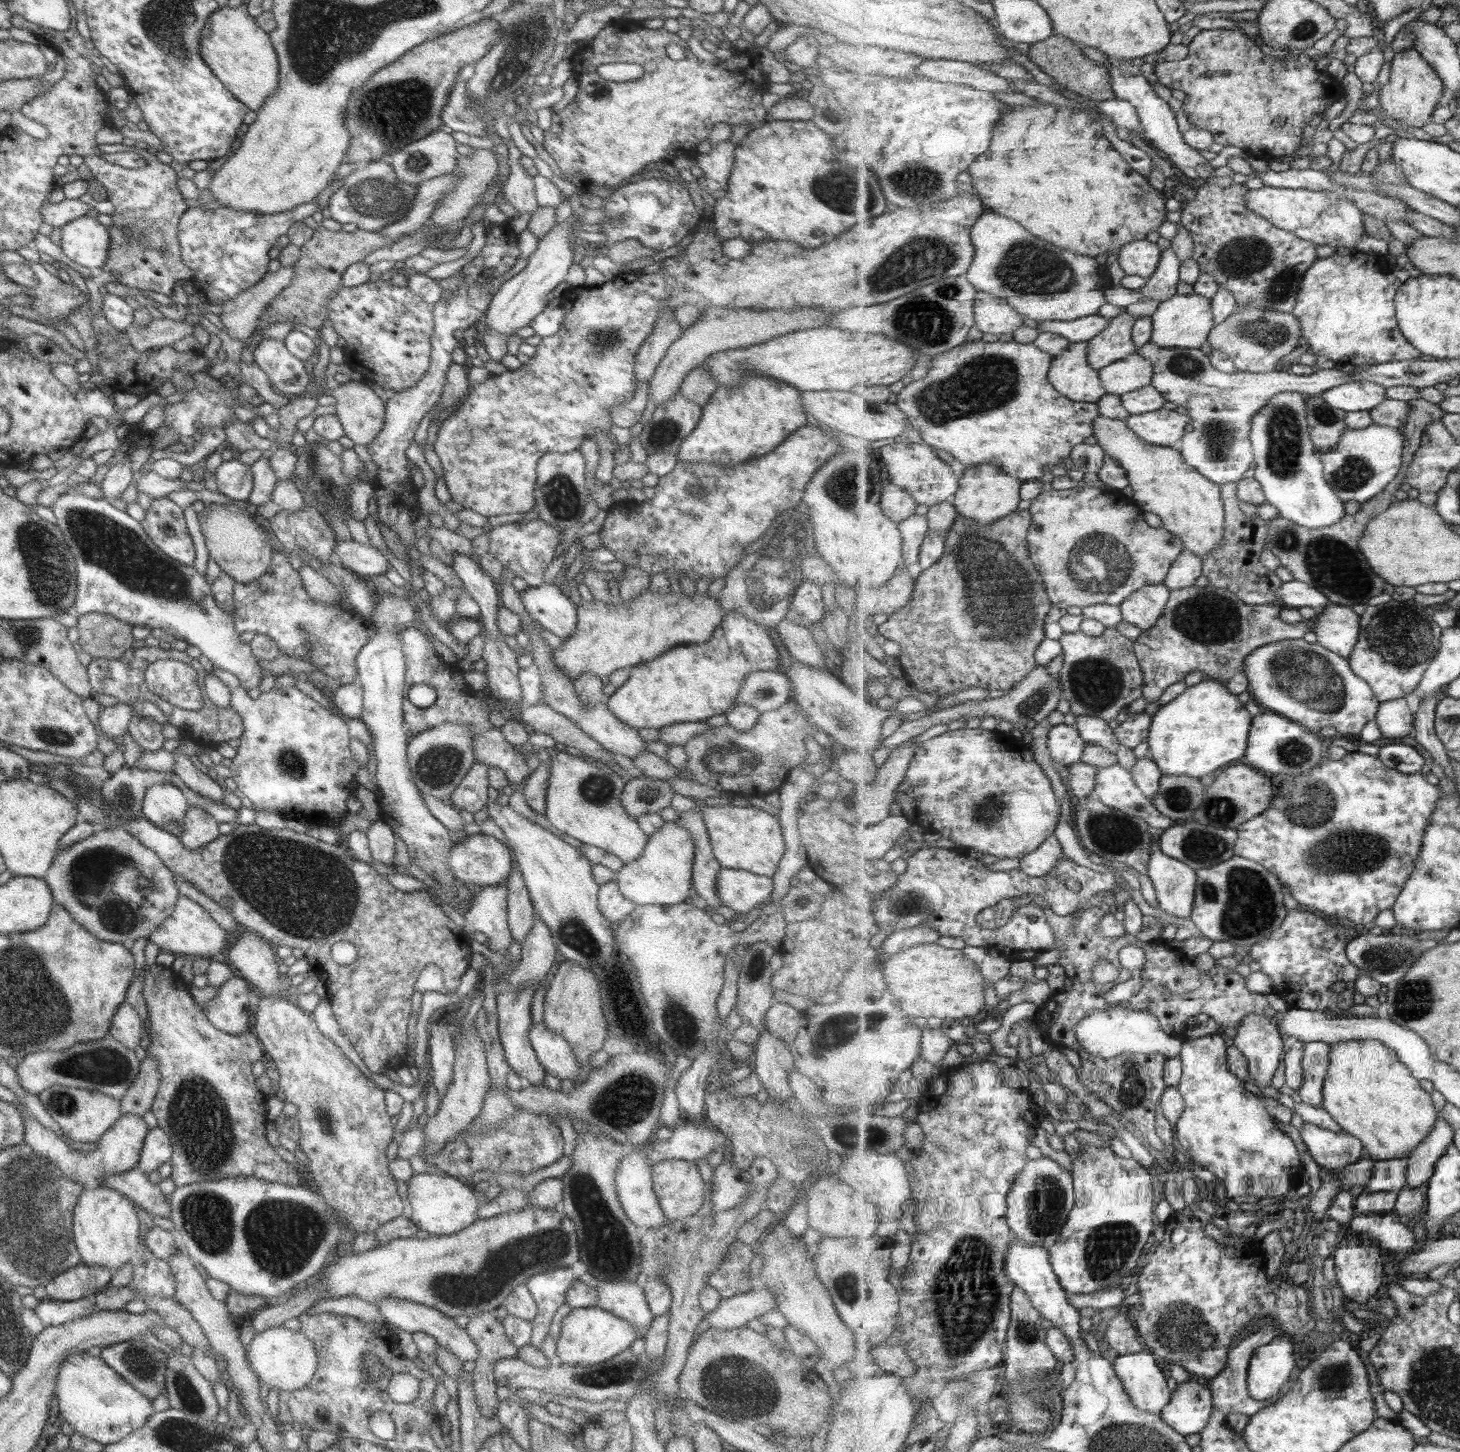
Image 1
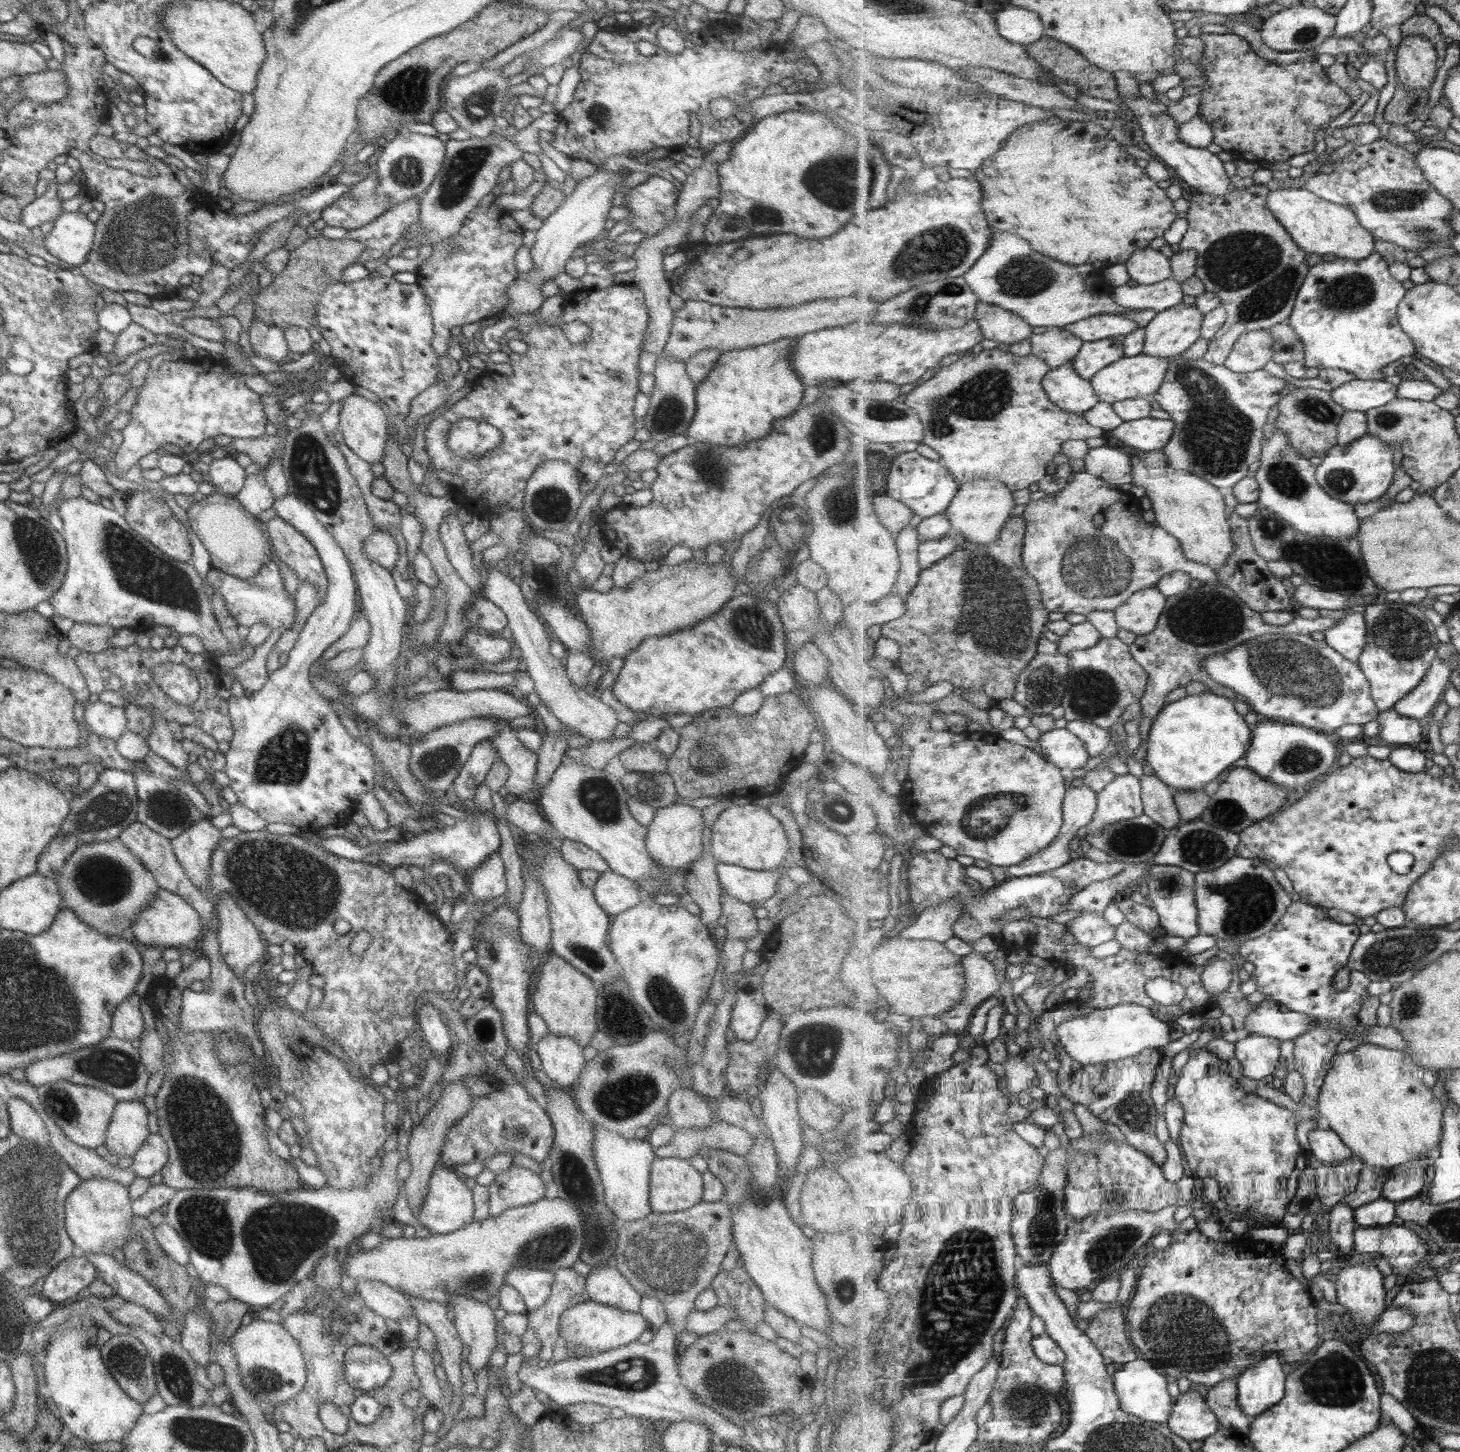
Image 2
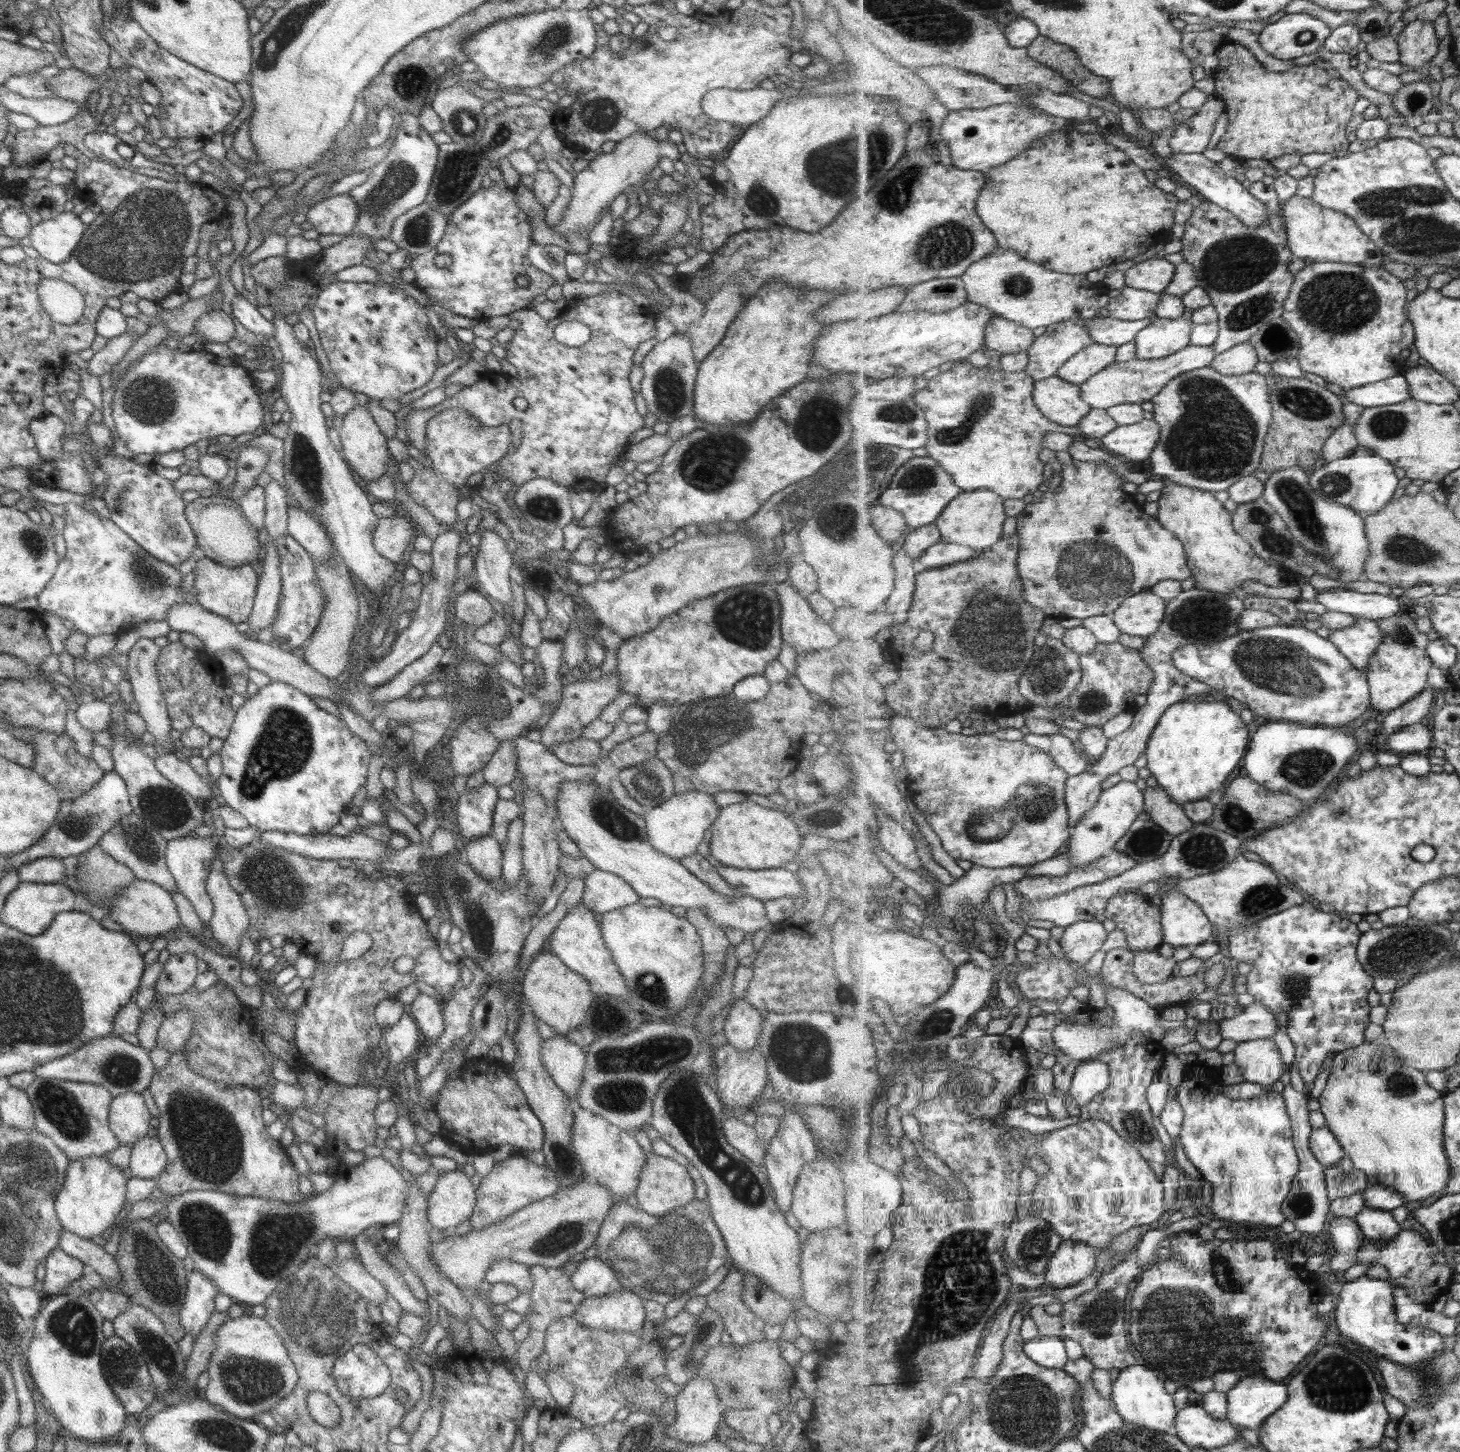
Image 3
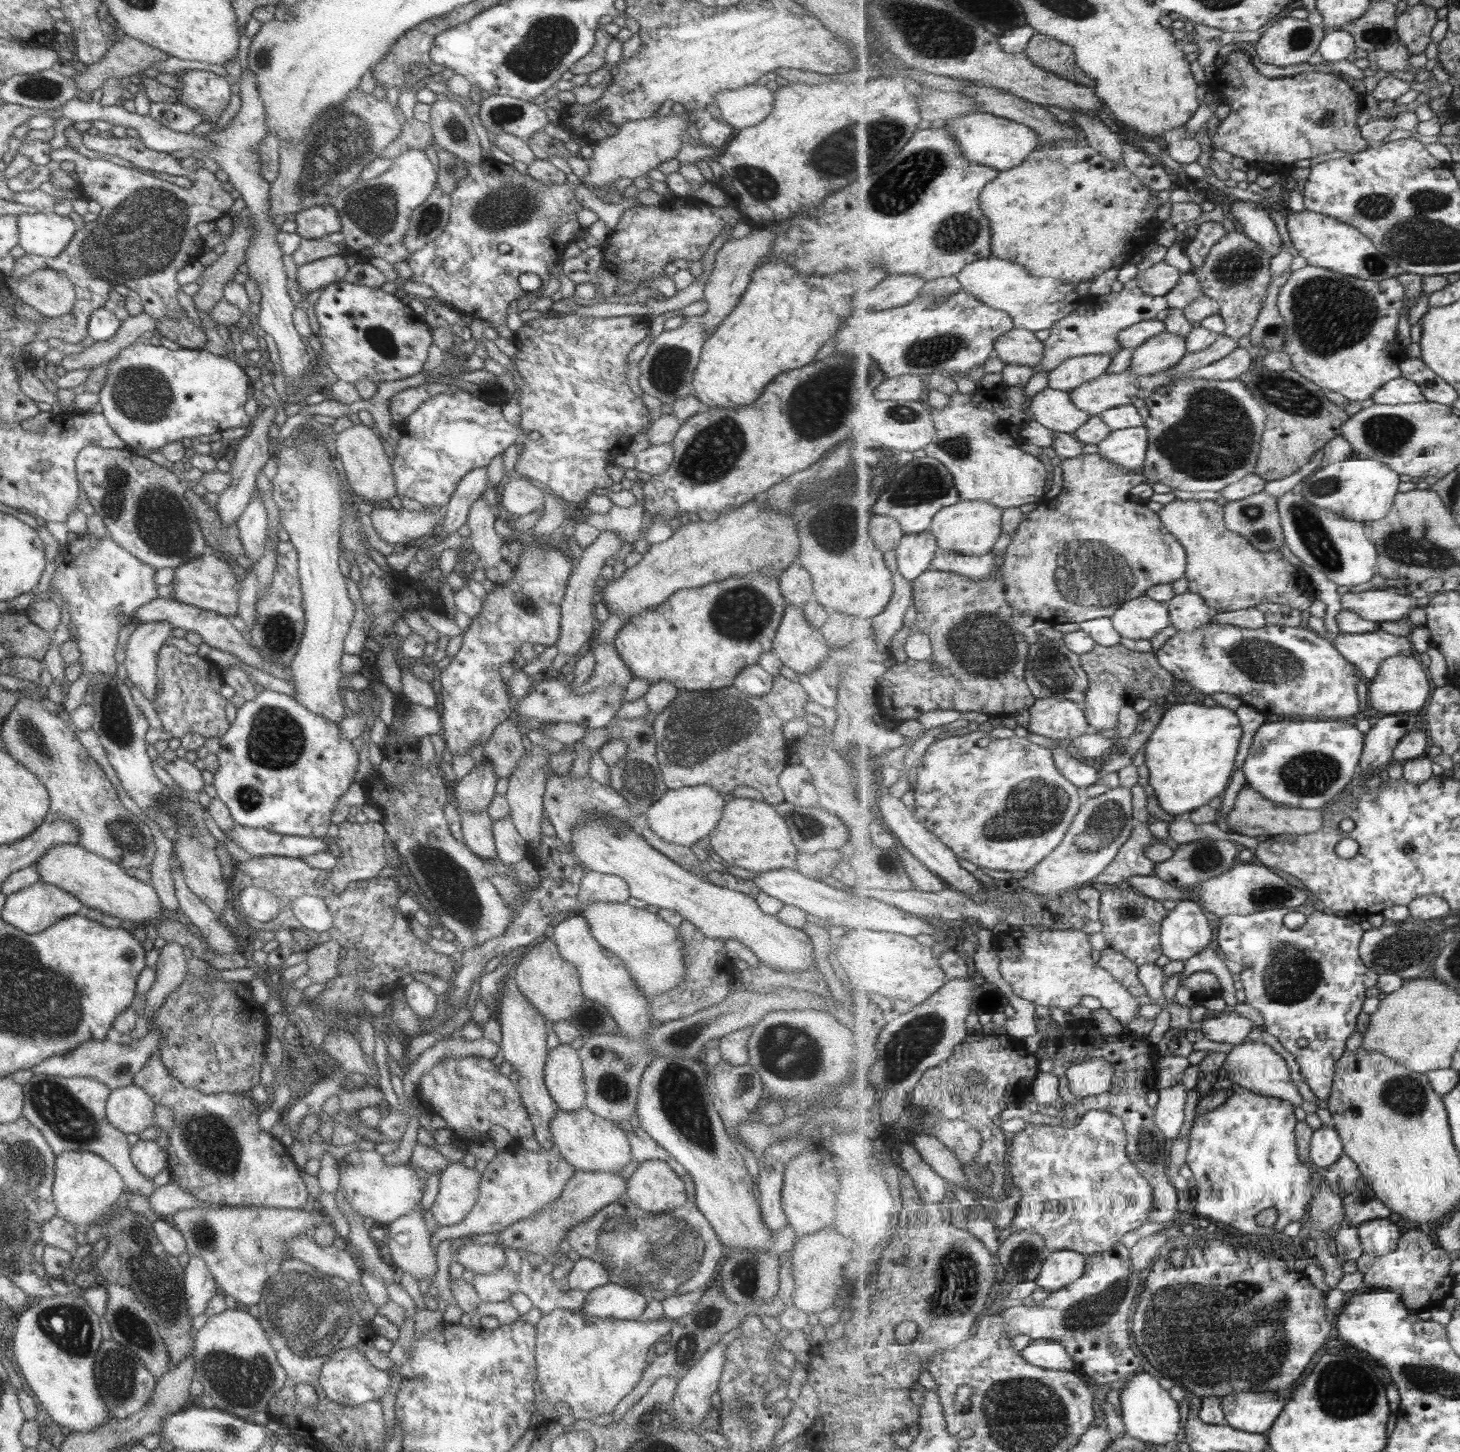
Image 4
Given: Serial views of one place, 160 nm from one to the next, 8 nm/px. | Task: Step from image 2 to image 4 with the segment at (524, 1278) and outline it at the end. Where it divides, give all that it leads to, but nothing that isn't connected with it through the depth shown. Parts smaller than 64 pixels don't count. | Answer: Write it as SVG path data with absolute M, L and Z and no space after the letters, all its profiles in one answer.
M466 1242L456 1250L457 1263L472 1274L489 1274L504 1266L505 1256L497 1244L483 1244L482 1246Z

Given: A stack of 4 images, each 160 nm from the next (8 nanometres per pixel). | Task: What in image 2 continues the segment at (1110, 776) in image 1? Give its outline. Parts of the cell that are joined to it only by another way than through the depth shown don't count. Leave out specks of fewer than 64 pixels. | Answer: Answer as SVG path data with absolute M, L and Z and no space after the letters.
M1134 774L1116 775L1109 786L1098 793L1098 809L1083 835L1104 831L1109 825L1144 813L1142 782Z

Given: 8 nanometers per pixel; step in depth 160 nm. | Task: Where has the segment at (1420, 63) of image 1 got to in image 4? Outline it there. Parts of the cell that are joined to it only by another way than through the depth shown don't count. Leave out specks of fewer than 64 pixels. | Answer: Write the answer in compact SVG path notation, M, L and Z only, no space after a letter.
M1422 1L1407 9L1398 16L1396 29L1399 42L1410 50L1410 53L1421 54L1431 44L1431 32L1437 24L1437 9Z

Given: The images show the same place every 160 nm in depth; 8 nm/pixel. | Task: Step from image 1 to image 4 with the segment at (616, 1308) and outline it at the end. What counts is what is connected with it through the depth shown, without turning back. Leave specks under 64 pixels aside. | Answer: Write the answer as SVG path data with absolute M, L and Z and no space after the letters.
M588 1258L577 1259L564 1279L571 1290L589 1292L608 1283L608 1272L602 1264Z

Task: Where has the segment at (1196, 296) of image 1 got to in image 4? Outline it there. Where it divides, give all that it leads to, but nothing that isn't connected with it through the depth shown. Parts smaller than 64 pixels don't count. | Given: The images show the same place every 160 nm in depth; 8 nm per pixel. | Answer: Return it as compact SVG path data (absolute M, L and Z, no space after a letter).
M1167 329L1134 349L1130 370L1139 376L1156 375L1172 369L1187 353L1186 338Z

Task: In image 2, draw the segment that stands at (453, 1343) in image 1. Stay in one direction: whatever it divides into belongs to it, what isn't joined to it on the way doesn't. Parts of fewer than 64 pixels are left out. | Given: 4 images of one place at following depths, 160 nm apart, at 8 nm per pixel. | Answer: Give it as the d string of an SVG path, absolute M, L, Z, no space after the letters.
M377 1280L355 1282L358 1297L363 1304L381 1318L397 1321L414 1314L408 1298Z

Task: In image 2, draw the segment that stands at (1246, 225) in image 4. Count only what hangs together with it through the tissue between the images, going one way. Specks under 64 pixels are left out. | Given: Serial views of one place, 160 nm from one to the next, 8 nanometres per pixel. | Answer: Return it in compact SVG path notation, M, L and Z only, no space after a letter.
M1139 92L1136 98L1126 96L1122 100L1138 120L1144 133L1144 141L1156 154L1157 159L1174 169L1176 174L1198 193L1227 198L1231 192L1237 190L1229 181L1229 174L1225 172L1225 162L1217 156L1217 153L1210 152L1209 148L1191 148L1179 140L1179 125L1167 115L1165 104L1145 99Z

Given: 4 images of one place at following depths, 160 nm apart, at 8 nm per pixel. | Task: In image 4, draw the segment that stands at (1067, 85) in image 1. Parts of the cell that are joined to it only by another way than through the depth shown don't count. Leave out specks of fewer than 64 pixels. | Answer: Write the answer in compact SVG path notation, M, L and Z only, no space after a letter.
M1037 33L1026 48L1026 53L1037 66L1071 79L1071 82L1078 82L1092 89L1097 85L1096 80L1078 65L1074 47L1059 39Z

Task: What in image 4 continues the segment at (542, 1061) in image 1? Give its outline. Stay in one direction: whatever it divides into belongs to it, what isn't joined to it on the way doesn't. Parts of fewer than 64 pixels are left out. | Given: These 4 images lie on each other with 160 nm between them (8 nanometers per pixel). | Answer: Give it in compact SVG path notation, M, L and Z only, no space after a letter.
M559 1043L549 1049L543 1067L543 1086L559 1111L575 1112L584 1107L584 1082L577 1051Z

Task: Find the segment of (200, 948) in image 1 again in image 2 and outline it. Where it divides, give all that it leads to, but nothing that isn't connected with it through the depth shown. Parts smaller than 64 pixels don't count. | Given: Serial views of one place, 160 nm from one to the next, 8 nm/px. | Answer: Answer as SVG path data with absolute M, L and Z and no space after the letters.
M158 888L155 899L151 899L151 905L138 914L130 929L136 938L136 944L141 948L158 946L162 949L182 949L196 947L202 938L202 930L205 926L197 912L187 905L187 902L183 902L180 897L170 894L167 890Z

